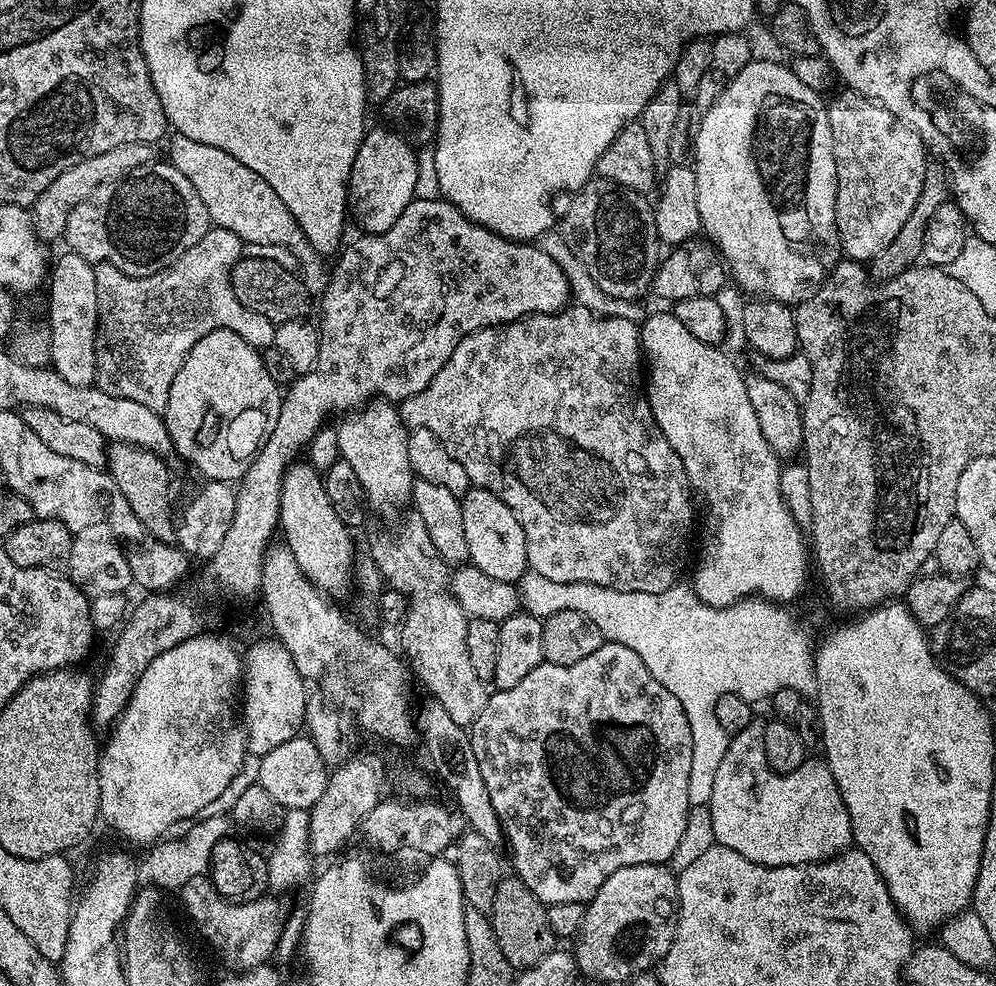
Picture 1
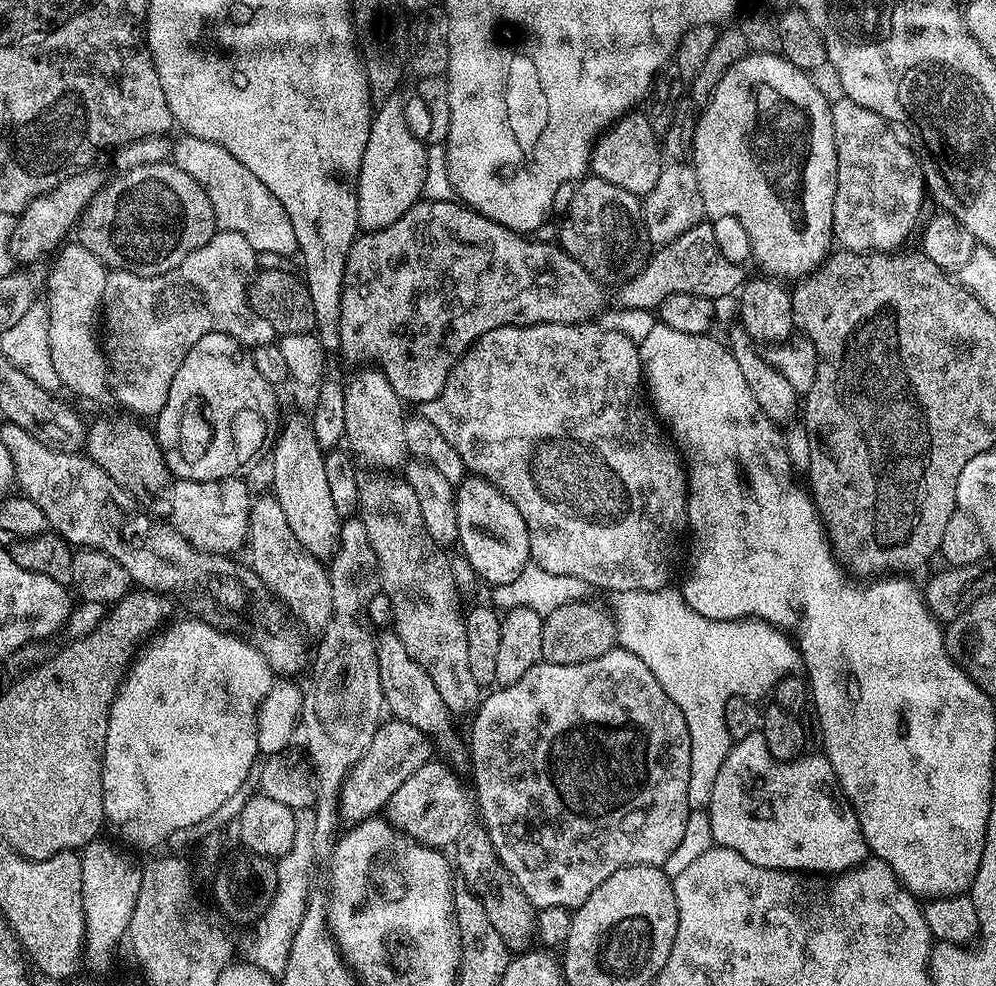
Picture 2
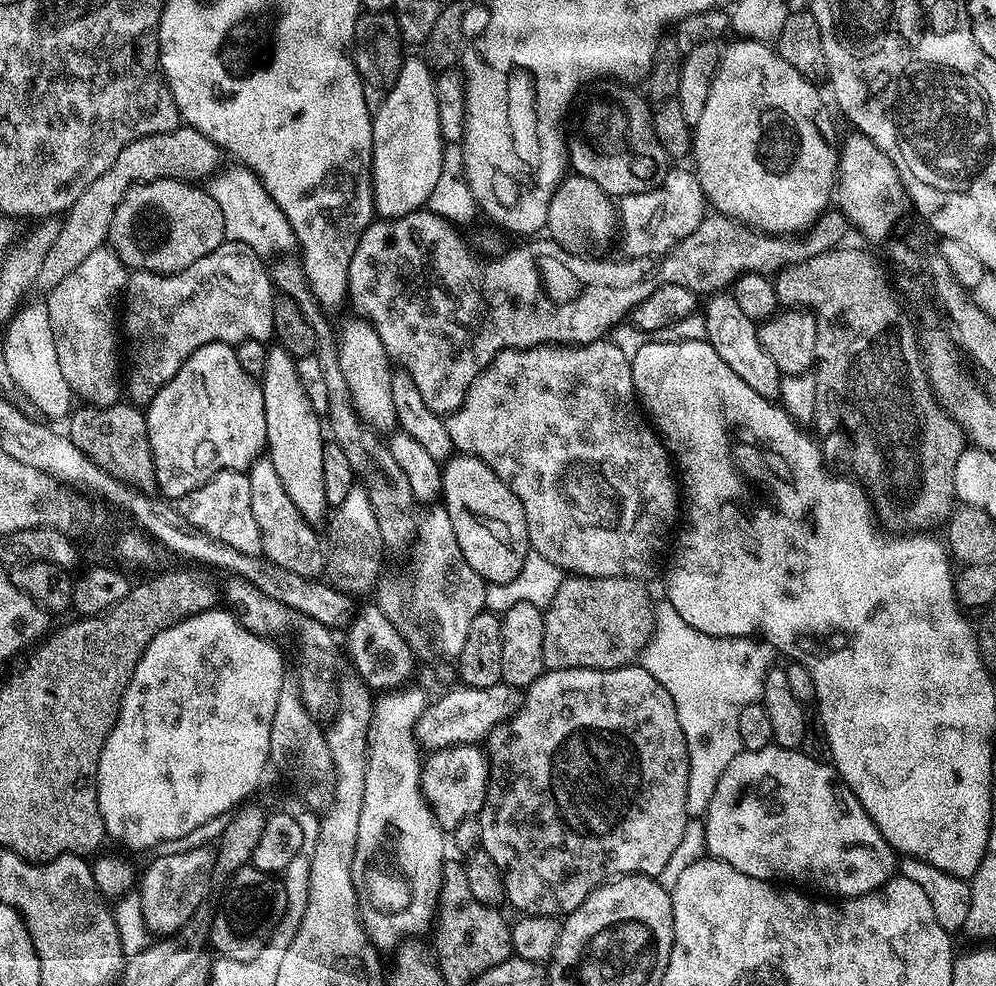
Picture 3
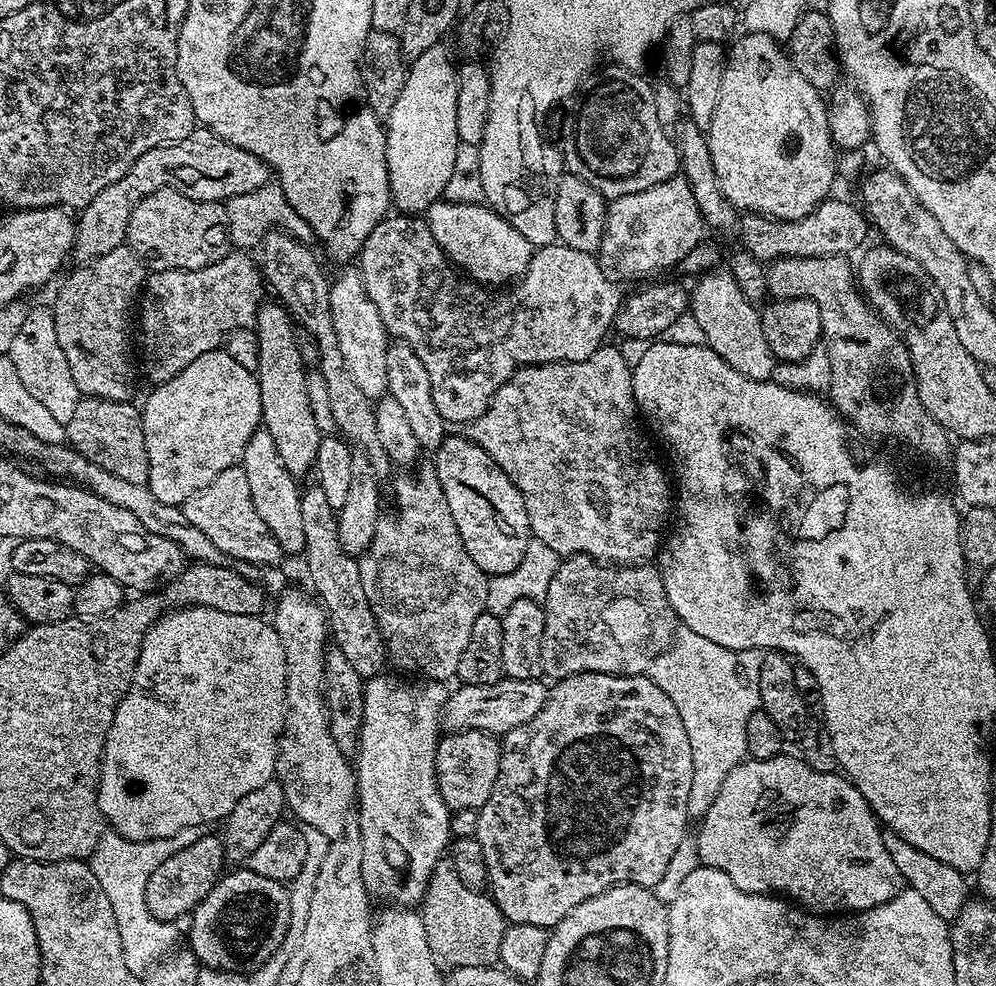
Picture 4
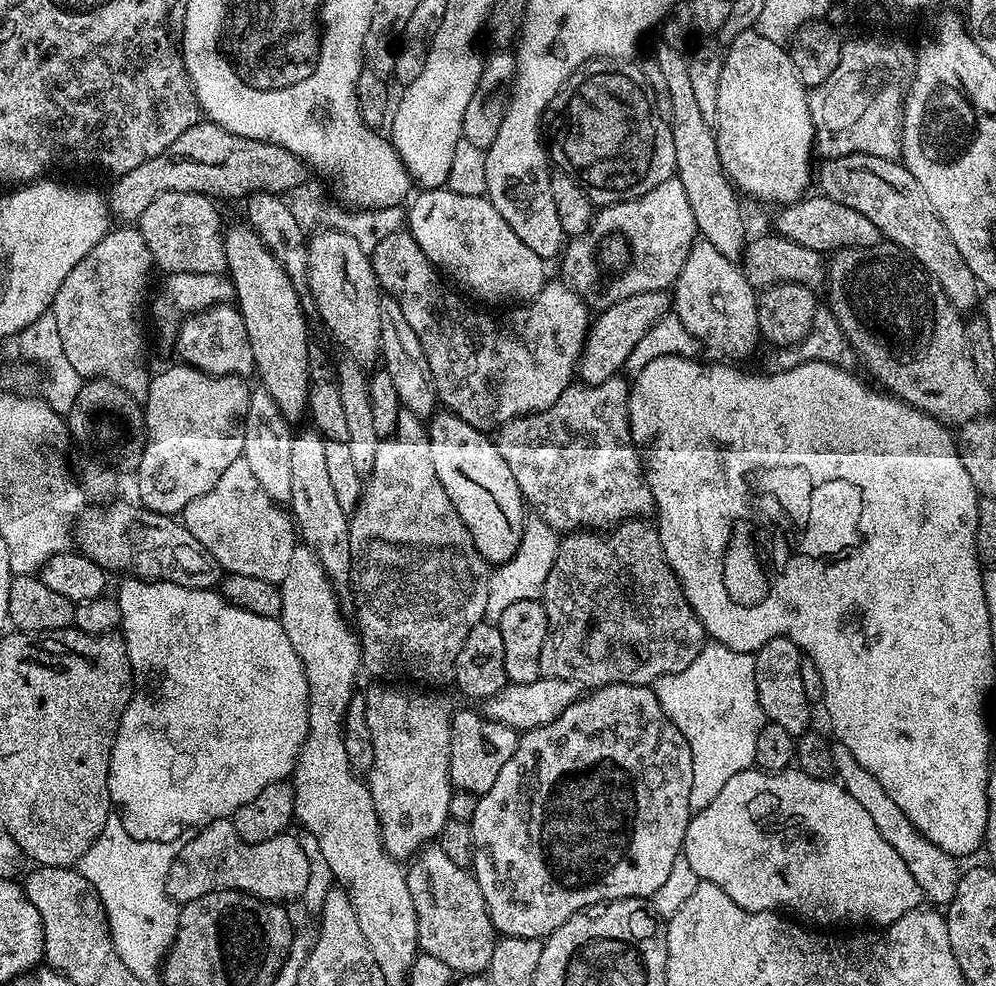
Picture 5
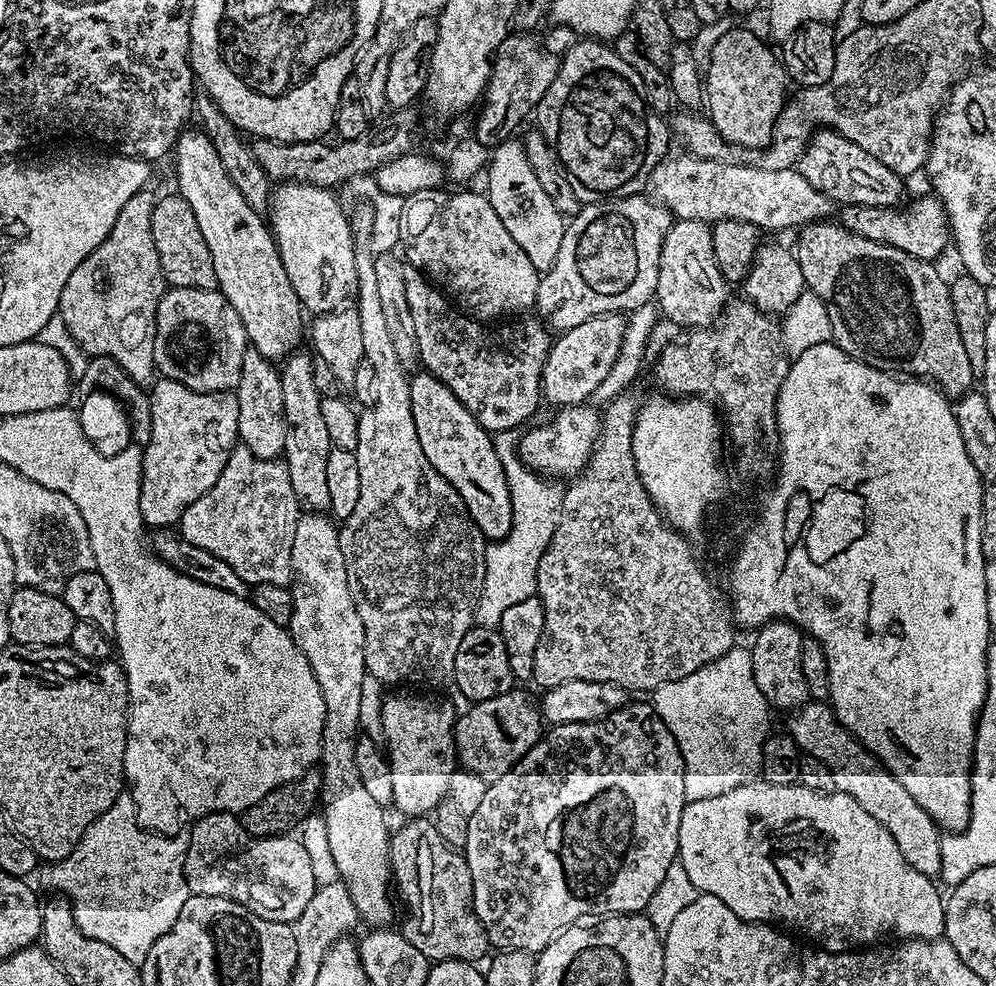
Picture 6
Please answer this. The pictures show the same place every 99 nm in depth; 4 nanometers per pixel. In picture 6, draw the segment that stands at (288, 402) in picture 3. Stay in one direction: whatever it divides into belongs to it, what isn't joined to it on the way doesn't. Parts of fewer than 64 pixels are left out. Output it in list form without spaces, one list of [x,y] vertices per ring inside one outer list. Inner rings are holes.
[[[185,130],[176,140],[178,195],[192,207],[194,218],[198,218],[202,238],[206,238],[210,258],[214,258],[216,288],[238,312],[249,345],[267,360],[283,361],[301,347],[300,335],[306,332],[300,299],[294,294],[294,286],[290,286],[290,278],[286,278],[286,266],[282,266],[276,237],[265,217],[242,198],[242,190],[234,186],[226,166],[222,166],[211,138],[202,130],[195,131]]]

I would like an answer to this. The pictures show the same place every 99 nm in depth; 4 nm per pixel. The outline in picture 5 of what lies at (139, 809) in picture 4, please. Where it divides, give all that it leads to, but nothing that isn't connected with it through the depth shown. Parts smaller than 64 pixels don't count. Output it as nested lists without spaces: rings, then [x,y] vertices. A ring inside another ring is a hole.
[[[124,578],[121,580],[124,581],[120,584],[120,596],[118,595],[120,628],[122,629],[122,639],[126,646],[126,654],[130,658],[130,666],[132,667],[133,690],[130,702],[120,719],[120,725],[116,731],[116,741],[110,754],[110,762],[108,763],[110,766],[108,789],[110,790],[112,803],[118,809],[120,820],[126,826],[126,834],[130,834],[130,838],[172,840],[180,836],[182,829],[200,830],[209,824],[227,821],[239,808],[246,806],[246,802],[250,802],[250,798],[258,798],[258,794],[262,794],[262,790],[266,790],[266,786],[277,784],[279,780],[288,780],[293,775],[296,760],[300,756],[300,747],[304,745],[304,739],[308,737],[308,683],[306,682],[306,674],[304,673],[302,662],[298,658],[294,646],[290,646],[290,638],[286,638],[286,630],[281,626],[279,619],[271,620],[270,618],[262,618],[262,614],[250,614],[246,610],[239,608],[238,605],[231,604],[216,590],[187,588],[186,586],[178,586],[174,582],[166,582],[165,580],[137,580],[135,578]]]

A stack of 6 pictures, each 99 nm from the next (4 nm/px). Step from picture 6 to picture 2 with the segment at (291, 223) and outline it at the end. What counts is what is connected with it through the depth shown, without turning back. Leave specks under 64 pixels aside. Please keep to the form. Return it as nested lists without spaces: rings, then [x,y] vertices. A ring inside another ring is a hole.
[[[364,367],[368,368],[354,373],[344,384],[344,393],[346,394],[346,430],[344,434],[346,442],[352,446],[351,451],[357,457],[362,456],[366,459],[364,461],[369,462],[371,465],[385,470],[396,470],[405,463],[406,453],[408,452],[408,447],[404,441],[404,421],[406,419],[404,408],[406,409],[406,404],[394,390],[392,381],[385,378],[379,367]]]

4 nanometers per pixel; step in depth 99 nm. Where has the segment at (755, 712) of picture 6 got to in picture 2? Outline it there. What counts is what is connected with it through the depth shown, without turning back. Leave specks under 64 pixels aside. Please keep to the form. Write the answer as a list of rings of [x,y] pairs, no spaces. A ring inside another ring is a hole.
[[[665,586],[656,592],[622,592],[615,597],[614,619],[616,638],[619,647],[630,654],[642,658],[650,666],[650,674],[658,678],[662,690],[670,694],[670,702],[682,710],[686,718],[686,730],[690,730],[690,790],[688,791],[689,809],[707,809],[712,800],[714,778],[722,770],[733,741],[724,731],[724,707],[730,698],[747,696],[760,698],[763,692],[771,693],[783,676],[793,675],[801,667],[802,661],[797,645],[792,644],[787,635],[765,620],[749,618],[746,620],[711,620],[702,618],[690,610],[683,595],[672,586]]]

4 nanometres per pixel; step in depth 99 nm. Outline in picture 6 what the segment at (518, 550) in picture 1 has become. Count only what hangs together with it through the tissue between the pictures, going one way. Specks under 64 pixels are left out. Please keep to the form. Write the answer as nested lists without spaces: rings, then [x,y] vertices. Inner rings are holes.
[[[427,370],[417,371],[415,375],[409,379],[408,385],[422,454],[426,454],[426,458],[430,458],[430,466],[434,466],[434,470],[438,470],[438,474],[442,474],[442,478],[458,490],[462,502],[466,502],[466,510],[470,510],[470,518],[474,518],[485,541],[506,538],[512,525],[512,503],[493,437],[437,376]]]

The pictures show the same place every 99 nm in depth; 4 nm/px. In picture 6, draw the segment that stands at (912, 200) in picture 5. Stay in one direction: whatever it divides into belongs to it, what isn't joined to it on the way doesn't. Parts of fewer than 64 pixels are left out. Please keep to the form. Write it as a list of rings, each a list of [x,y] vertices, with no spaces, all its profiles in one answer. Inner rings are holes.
[[[820,130],[808,142],[798,161],[798,170],[810,186],[822,190],[837,205],[845,206],[882,206],[883,208],[897,207],[905,199],[905,181],[890,166],[882,166],[874,154],[866,154],[862,146],[850,142],[842,134],[831,130]]]

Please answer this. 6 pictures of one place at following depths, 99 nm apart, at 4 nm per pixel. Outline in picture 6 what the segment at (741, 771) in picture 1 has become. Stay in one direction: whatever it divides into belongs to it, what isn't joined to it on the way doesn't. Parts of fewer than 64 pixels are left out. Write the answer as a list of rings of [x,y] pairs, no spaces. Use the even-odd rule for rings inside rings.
[[[763,778],[753,779],[747,784],[740,784],[734,790],[726,790],[726,794],[718,794],[714,798],[688,800],[682,810],[682,822],[678,825],[678,863],[686,870],[690,882],[694,882],[697,893],[722,898],[734,914],[743,920],[753,922],[780,922],[785,920],[792,928],[805,932],[808,936],[824,936],[818,941],[819,947],[826,952],[851,952],[863,949],[865,946],[875,945],[883,936],[900,936],[896,938],[911,938],[913,940],[939,940],[944,934],[944,901],[945,897],[935,888],[933,877],[918,874],[906,858],[902,858],[902,850],[898,850],[898,842],[878,822],[878,818],[866,814],[854,798],[845,792],[820,793],[818,790],[808,789],[799,782],[778,786],[774,782],[766,782]]]

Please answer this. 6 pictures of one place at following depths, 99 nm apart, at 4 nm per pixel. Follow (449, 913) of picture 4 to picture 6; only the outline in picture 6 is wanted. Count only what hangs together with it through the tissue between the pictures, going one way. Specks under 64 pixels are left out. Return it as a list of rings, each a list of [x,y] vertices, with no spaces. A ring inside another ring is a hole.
[[[412,818],[404,823],[408,824],[391,833],[390,846],[394,888],[399,899],[400,896],[404,899],[404,937],[422,950],[430,962],[483,961],[489,955],[490,945],[486,930],[472,905],[470,866],[463,855],[451,848],[442,834],[438,834],[431,819]]]

